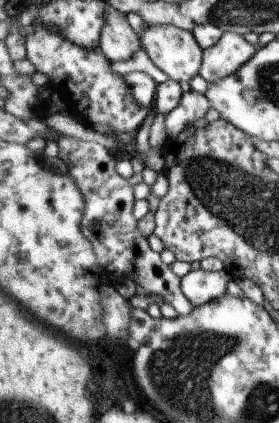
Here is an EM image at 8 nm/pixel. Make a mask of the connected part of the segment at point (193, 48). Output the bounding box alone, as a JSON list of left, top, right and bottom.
[140,24,205,83]

